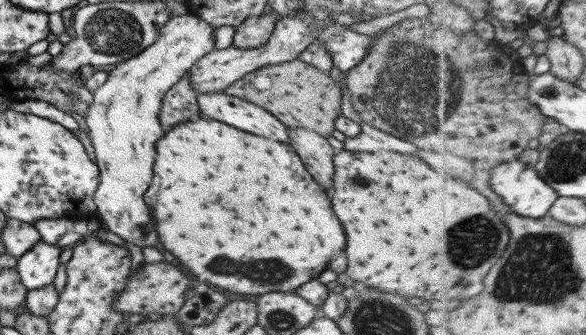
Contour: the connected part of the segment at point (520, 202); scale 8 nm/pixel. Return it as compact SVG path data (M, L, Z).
M519 159L497 165L491 171L491 186L502 197L502 200L512 208L514 213L528 218L551 216L555 202L561 197L554 186L551 186L549 182L537 174L537 170L534 170L529 164L519 161Z

